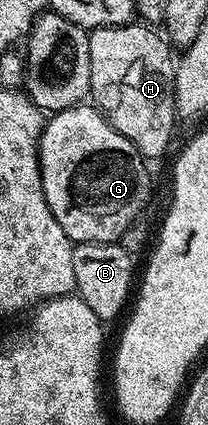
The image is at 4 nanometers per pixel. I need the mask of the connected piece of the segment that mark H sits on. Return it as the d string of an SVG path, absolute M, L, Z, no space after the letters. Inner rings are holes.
M132 21L120 27L97 27L89 34L89 69L91 70L90 102L99 108L121 133L121 137L129 137L136 151L144 160L159 159L167 151L171 138L175 135L175 64L168 40L162 34L150 31L142 22Z

